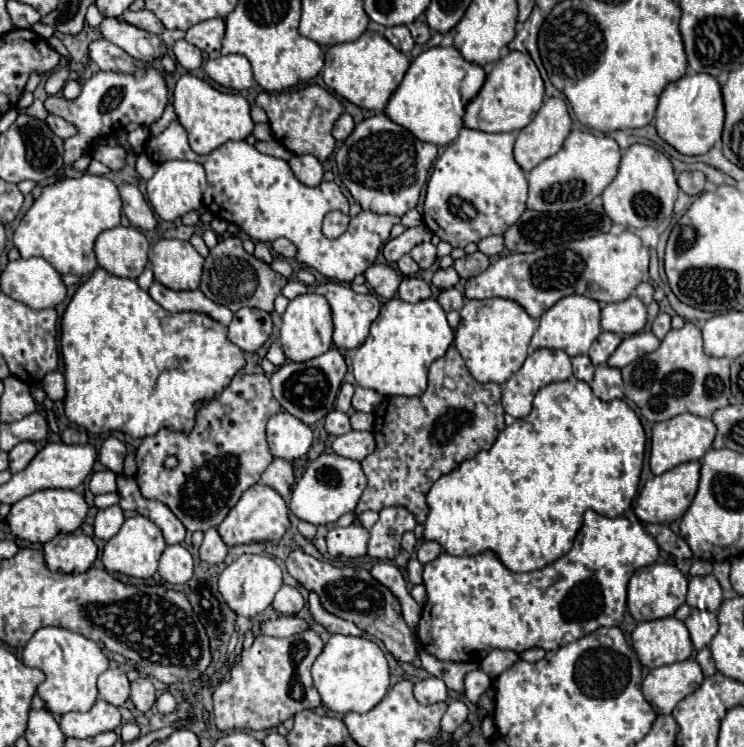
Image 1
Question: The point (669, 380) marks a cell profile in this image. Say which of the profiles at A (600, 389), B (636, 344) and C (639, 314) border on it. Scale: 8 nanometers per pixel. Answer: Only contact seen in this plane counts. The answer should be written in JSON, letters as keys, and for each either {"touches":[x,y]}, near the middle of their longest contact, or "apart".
{"A":{"touches":[622,381]},"B":{"touches":[641,356]},"C":"apart"}

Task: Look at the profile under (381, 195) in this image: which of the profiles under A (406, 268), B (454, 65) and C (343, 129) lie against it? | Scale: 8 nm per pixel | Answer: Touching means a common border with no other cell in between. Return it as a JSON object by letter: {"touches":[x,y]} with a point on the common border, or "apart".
{"A":"apart","B":{"touches":[409,131]},"C":{"touches":[349,135]}}

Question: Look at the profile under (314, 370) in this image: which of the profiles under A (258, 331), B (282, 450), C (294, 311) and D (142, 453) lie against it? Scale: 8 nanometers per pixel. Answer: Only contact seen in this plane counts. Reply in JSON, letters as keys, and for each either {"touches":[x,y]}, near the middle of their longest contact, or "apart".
{"A":"apart","B":{"touches":[297,418]},"C":{"touches":[309,360]},"D":{"touches":[273,393]}}

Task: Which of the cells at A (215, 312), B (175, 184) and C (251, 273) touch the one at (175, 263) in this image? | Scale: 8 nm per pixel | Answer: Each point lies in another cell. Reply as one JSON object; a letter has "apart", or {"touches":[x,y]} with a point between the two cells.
{"A":{"touches":[173,289]},"B":"apart","C":{"touches":[202,272]}}

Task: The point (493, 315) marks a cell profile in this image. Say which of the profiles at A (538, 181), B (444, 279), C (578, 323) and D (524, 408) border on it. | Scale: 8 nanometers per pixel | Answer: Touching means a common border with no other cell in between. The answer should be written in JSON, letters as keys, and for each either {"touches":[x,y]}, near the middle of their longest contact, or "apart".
{"A":"apart","B":"apart","C":{"touches":[532,334]},"D":{"touches":[517,369]}}

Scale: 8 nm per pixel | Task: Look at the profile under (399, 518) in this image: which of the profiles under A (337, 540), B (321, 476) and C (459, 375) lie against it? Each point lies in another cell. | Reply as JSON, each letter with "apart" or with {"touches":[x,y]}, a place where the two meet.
{"A":{"touches":[367,541]},"B":"apart","C":{"touches":[401,506]}}

